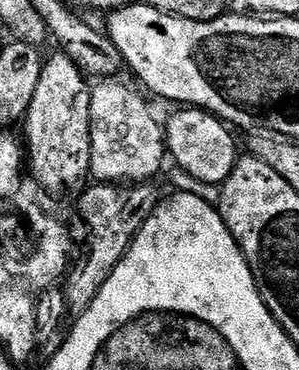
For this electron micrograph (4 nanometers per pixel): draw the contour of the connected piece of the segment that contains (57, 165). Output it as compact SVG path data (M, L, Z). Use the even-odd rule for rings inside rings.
M58 51L55 54L42 66L36 94L24 118L26 161L31 176L45 194L77 194L85 188L90 177L93 88L86 74L66 53Z

